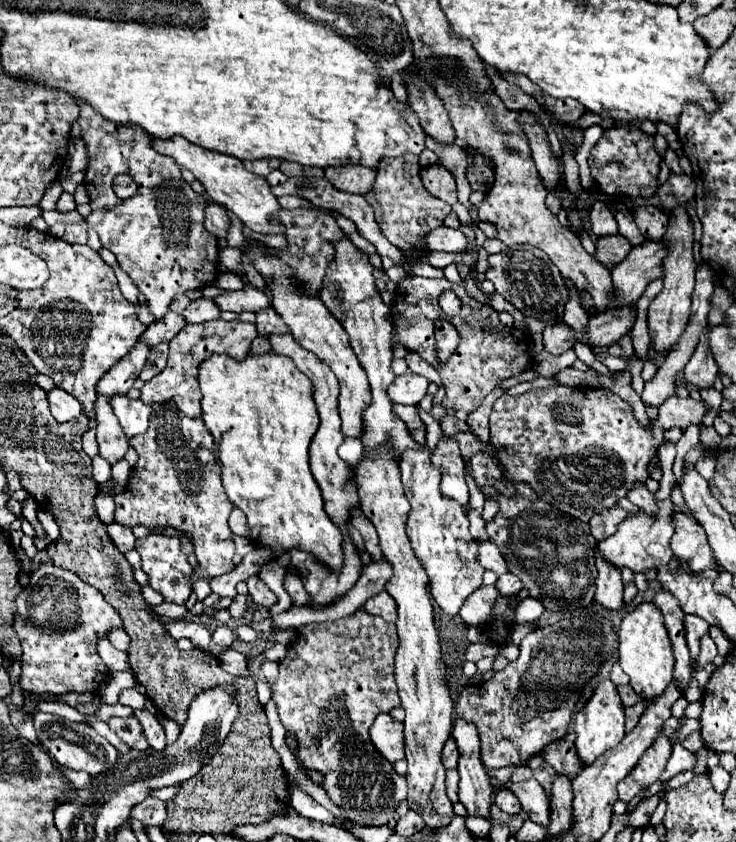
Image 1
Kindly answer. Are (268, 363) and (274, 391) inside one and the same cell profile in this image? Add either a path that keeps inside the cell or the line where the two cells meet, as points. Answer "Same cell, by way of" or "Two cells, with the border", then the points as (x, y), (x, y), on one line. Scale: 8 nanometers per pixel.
Same cell, by way of (280, 374)

